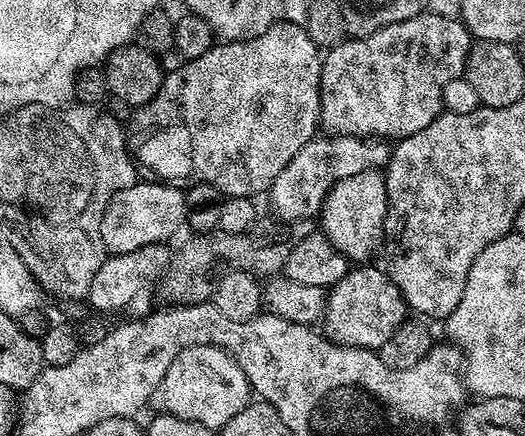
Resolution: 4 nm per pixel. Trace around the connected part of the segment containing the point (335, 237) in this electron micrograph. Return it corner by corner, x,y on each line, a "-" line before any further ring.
370,170
338,182
325,197
318,219
322,233
332,241
333,247
349,262
362,265
371,262
373,260
371,258
377,252
379,254
385,246
388,211
389,203
387,201
385,176
379,170

